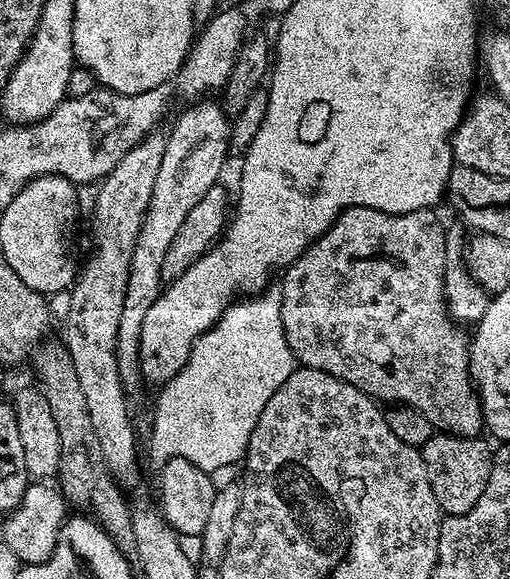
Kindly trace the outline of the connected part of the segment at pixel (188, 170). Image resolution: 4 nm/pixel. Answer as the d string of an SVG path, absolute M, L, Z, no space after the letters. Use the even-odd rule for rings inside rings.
M215 99L196 100L175 121L171 133L166 134L165 155L161 155L161 168L157 171L157 183L153 183L153 199L149 199L147 213L133 247L133 259L129 267L129 283L125 291L125 307L121 307L121 324L117 327L117 371L124 390L132 391L141 382L139 352L141 351L141 323L149 307L158 299L165 282L161 266L169 243L177 236L185 215L209 191L220 184L223 164L229 154L231 125L222 104Z

